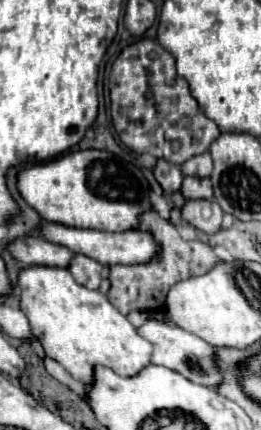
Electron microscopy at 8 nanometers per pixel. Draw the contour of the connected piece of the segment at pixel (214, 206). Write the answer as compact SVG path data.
M188 200L182 208L184 222L206 234L216 234L220 230L222 216L224 212L216 200Z

